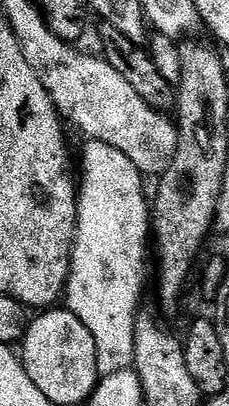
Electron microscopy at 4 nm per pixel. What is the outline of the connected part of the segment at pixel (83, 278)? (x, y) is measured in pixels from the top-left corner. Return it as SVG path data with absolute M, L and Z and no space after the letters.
M90 139L87 146L81 152L81 180L79 176L79 195L77 197L77 236L73 240L73 253L69 259L69 280L65 284L63 293L64 303L69 311L75 313L83 325L87 326L91 332L91 337L95 340L95 350L98 354L98 370L101 376L133 368L133 355L135 354L135 322L141 300L141 291L145 288L145 251L151 248L151 204L145 200L145 184L142 173L136 168L135 163L122 150L116 149L107 142Z

